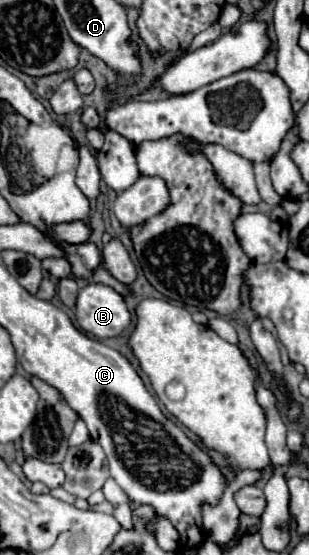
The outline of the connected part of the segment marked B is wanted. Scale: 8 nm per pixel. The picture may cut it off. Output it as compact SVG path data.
M89 283L79 291L75 317L81 330L94 339L117 337L131 321L125 299L101 283Z

